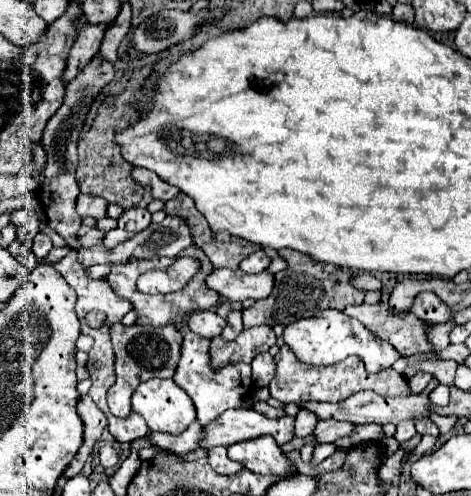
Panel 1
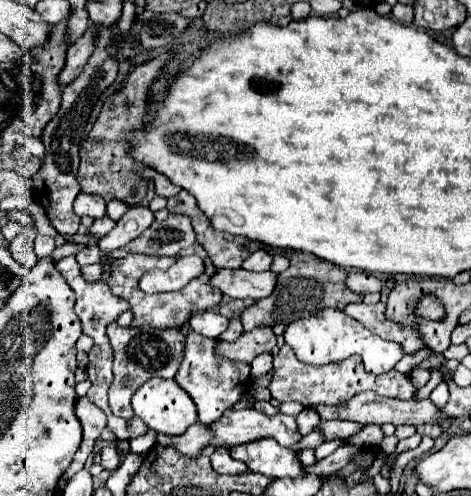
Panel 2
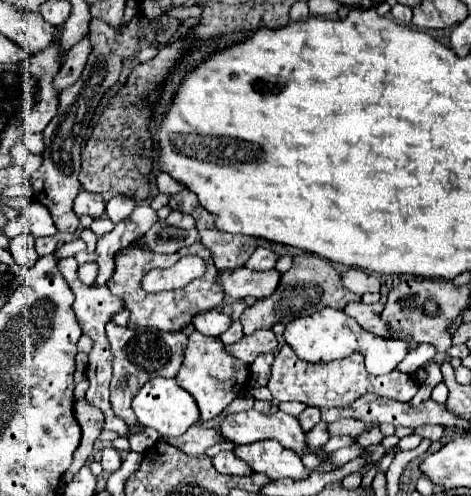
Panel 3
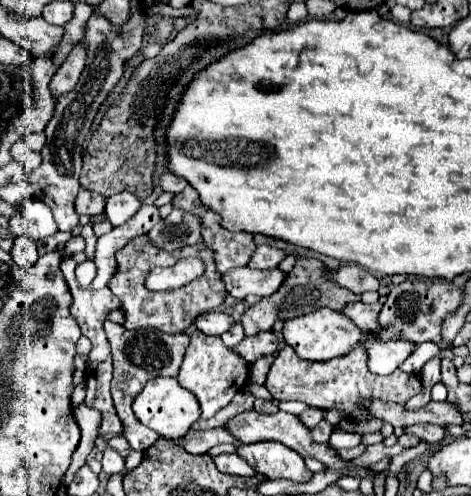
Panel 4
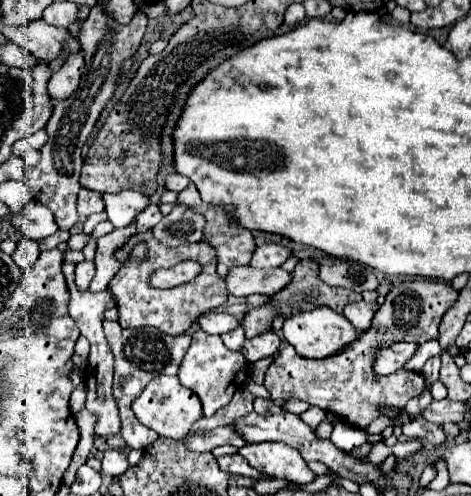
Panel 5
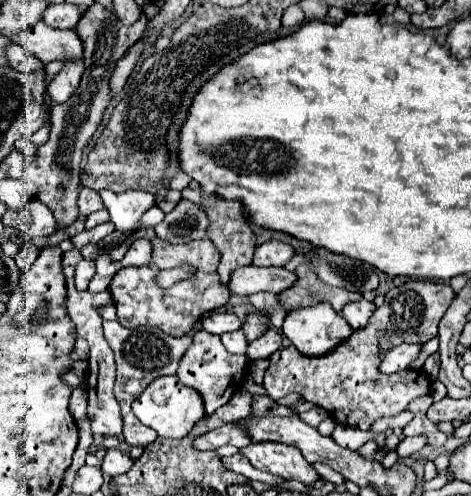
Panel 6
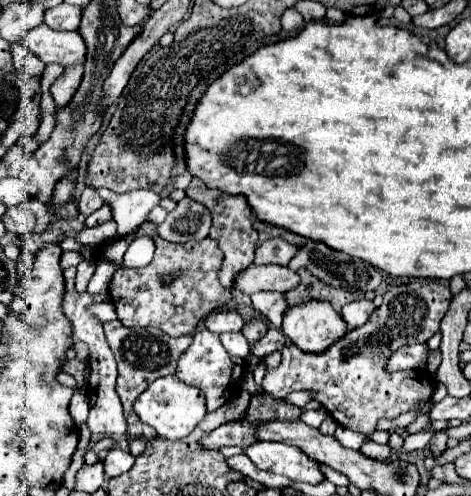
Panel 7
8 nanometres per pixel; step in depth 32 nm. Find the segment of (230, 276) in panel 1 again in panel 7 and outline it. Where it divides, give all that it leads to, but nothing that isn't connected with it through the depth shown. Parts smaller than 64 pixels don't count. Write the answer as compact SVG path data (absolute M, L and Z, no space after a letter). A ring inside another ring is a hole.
M252 264L250 268L242 270L236 276L236 288L242 290L244 294L260 292L260 290L278 290L278 292L288 292L300 284L300 276L294 270L288 270L286 266L280 264L268 264L268 266L256 266Z

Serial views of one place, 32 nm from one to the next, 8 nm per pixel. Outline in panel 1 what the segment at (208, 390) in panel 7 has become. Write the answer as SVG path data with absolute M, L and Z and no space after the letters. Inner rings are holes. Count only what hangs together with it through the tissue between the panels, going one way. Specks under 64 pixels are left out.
M194 332L184 334L182 342L182 358L178 362L174 382L192 398L196 412L198 412L198 422L210 424L216 420L224 410L228 408L238 408L244 400L244 396L252 388L252 378L250 378L250 366L248 364L226 364L222 368L212 366L210 358L210 340L196 336Z

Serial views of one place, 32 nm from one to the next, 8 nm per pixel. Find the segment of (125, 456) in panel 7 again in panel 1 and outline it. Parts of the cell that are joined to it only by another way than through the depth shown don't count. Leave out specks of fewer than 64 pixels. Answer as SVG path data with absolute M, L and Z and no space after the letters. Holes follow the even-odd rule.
M102 446L98 454L100 454L100 464L102 464L104 468L114 468L114 466L120 462L118 452L116 452L114 446Z

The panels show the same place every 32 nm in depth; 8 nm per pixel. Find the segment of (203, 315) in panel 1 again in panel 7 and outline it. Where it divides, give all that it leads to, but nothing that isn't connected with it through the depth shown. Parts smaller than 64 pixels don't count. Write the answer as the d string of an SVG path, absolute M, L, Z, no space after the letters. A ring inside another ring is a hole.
M222 310L222 312L212 312L206 320L204 320L206 328L222 334L222 332L240 332L244 326L244 318L238 312L230 312L230 310Z

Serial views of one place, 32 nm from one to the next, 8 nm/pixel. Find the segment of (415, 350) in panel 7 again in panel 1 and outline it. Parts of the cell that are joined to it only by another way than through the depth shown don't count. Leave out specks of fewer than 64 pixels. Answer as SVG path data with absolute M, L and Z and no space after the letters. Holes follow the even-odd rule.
M326 310L326 314L320 318L310 316L310 318L292 322L284 328L282 338L300 362L314 364L314 366L336 364L336 362L356 354L364 360L368 372L374 374L374 372L382 372L384 368L392 368L392 364L400 358L400 354L396 352L396 348L392 348L392 344L388 344L386 340L380 340L376 334L372 334L368 328L364 328L358 320L346 316L340 310Z

